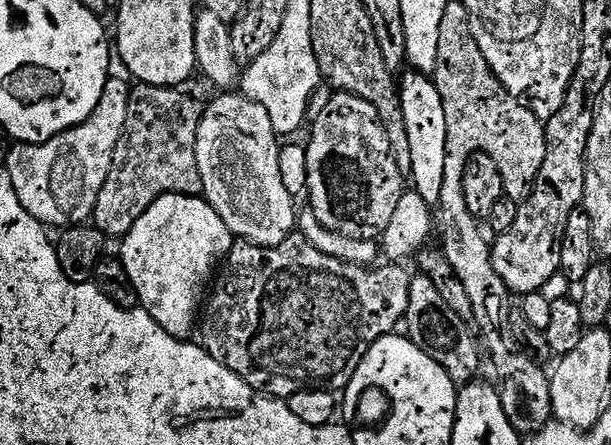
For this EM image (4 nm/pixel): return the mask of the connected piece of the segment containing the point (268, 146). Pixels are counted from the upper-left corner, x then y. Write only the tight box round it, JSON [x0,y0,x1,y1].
[198,94,297,248]

